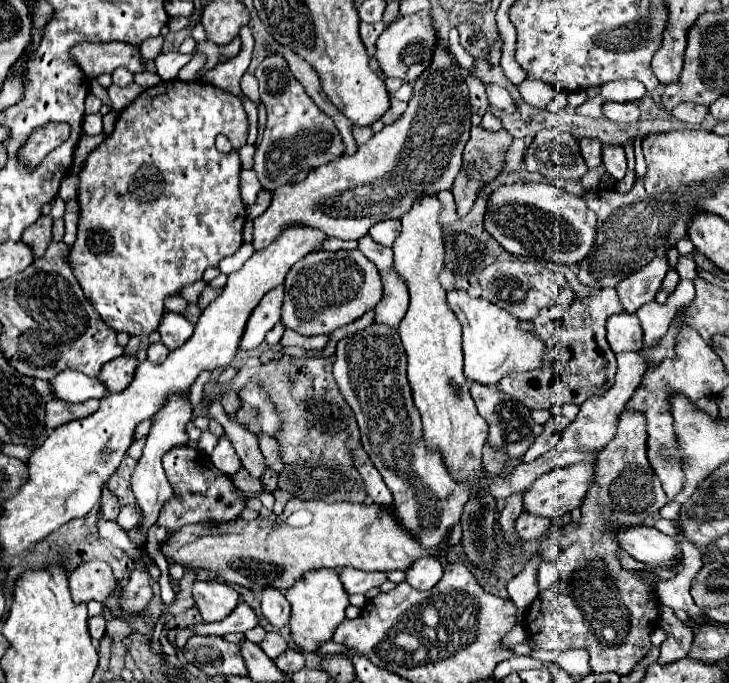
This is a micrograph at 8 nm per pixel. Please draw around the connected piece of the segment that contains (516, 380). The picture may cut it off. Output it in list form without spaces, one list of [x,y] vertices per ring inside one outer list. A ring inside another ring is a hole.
[[[604,288],[594,296],[574,300],[568,310],[556,310],[556,306],[542,308],[532,318],[530,334],[544,342],[542,366],[528,372],[512,372],[498,380],[496,388],[514,396],[526,408],[550,410],[562,404],[582,404],[590,396],[604,396],[614,382],[616,356],[608,350],[606,342],[606,318],[620,314],[620,300],[614,288]]]

